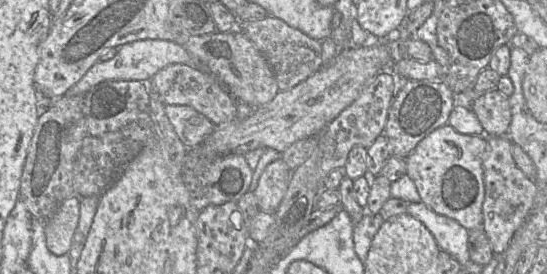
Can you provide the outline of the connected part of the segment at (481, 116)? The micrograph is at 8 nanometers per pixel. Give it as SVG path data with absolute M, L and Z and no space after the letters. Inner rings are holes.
M497 89L480 94L471 103L486 136L507 136L511 121L509 99Z

